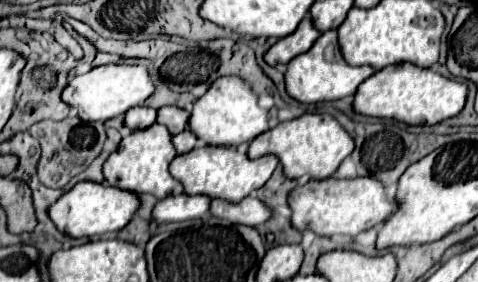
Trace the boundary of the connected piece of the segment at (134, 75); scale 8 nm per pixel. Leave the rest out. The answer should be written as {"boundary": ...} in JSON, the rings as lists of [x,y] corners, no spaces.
{"boundary":[[[116,63],[116,65],[100,65],[84,75],[74,77],[62,91],[62,101],[68,107],[74,107],[78,111],[78,117],[84,121],[108,121],[112,117],[124,115],[130,107],[144,105],[144,101],[152,95],[152,91],[154,85],[150,81],[146,67]]]}

